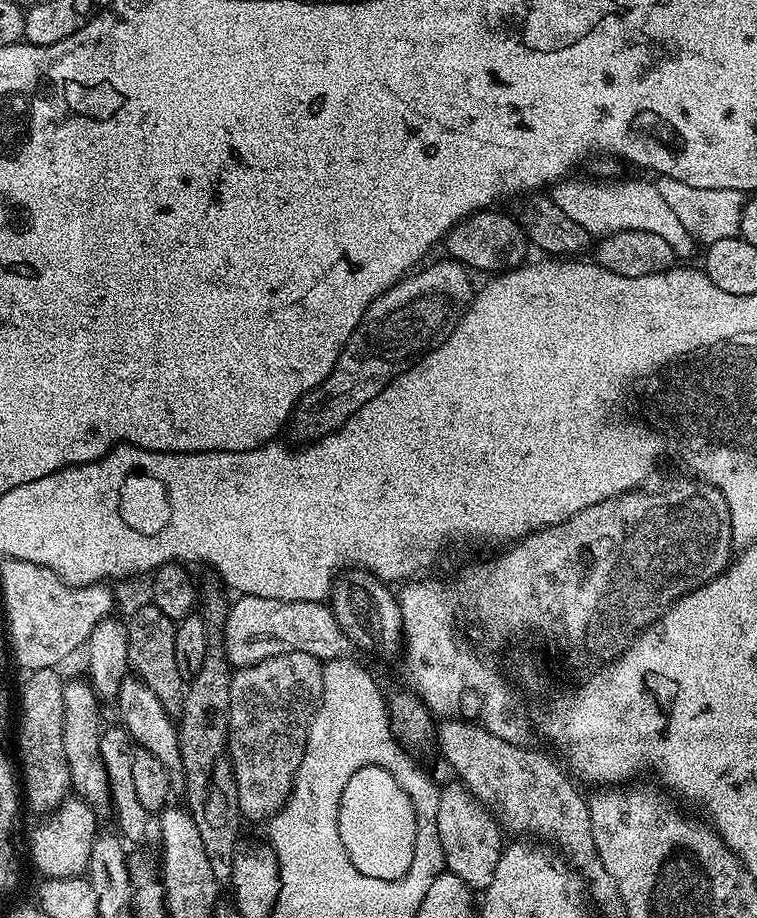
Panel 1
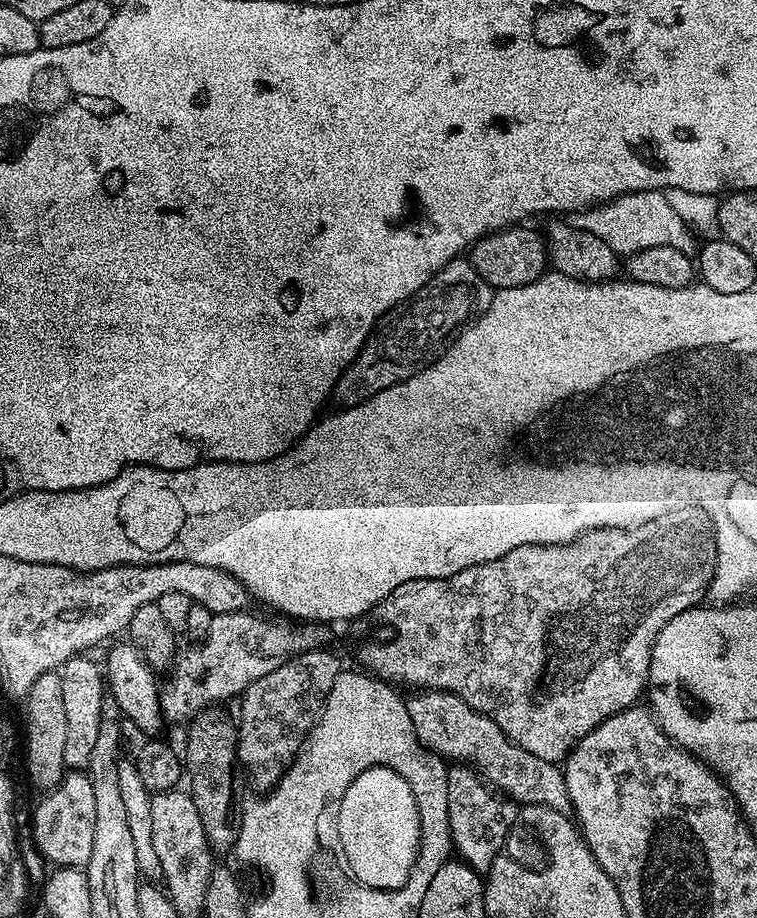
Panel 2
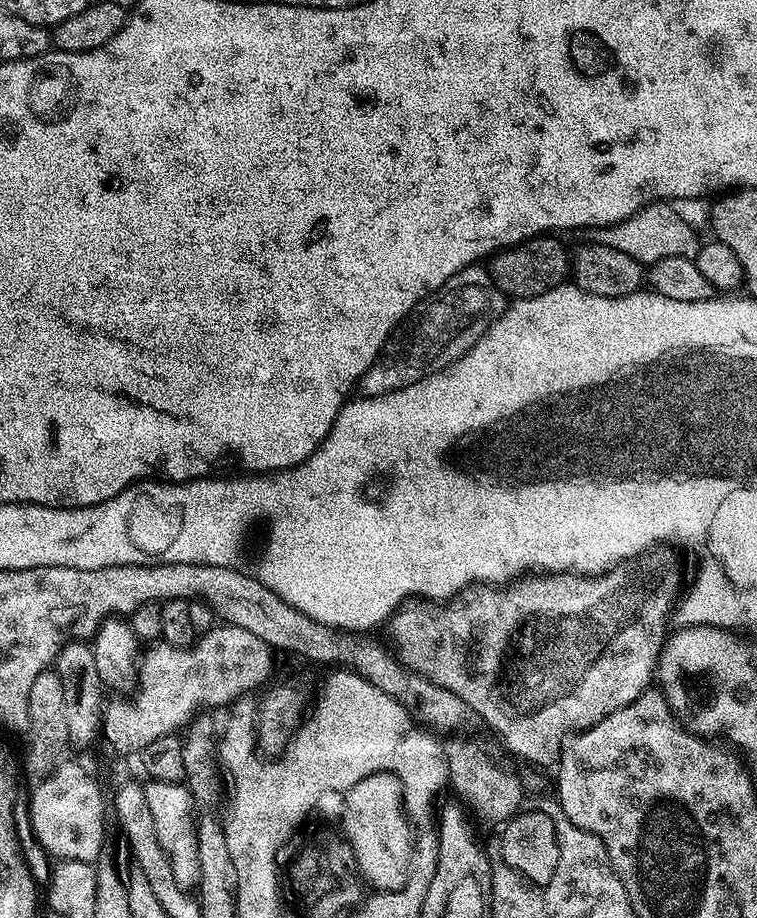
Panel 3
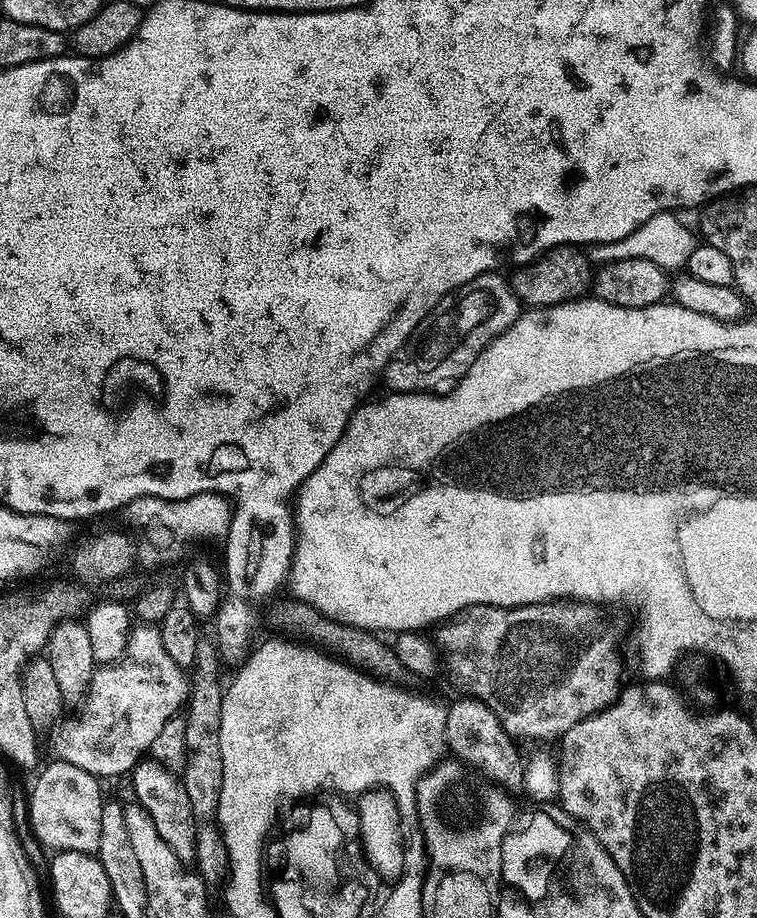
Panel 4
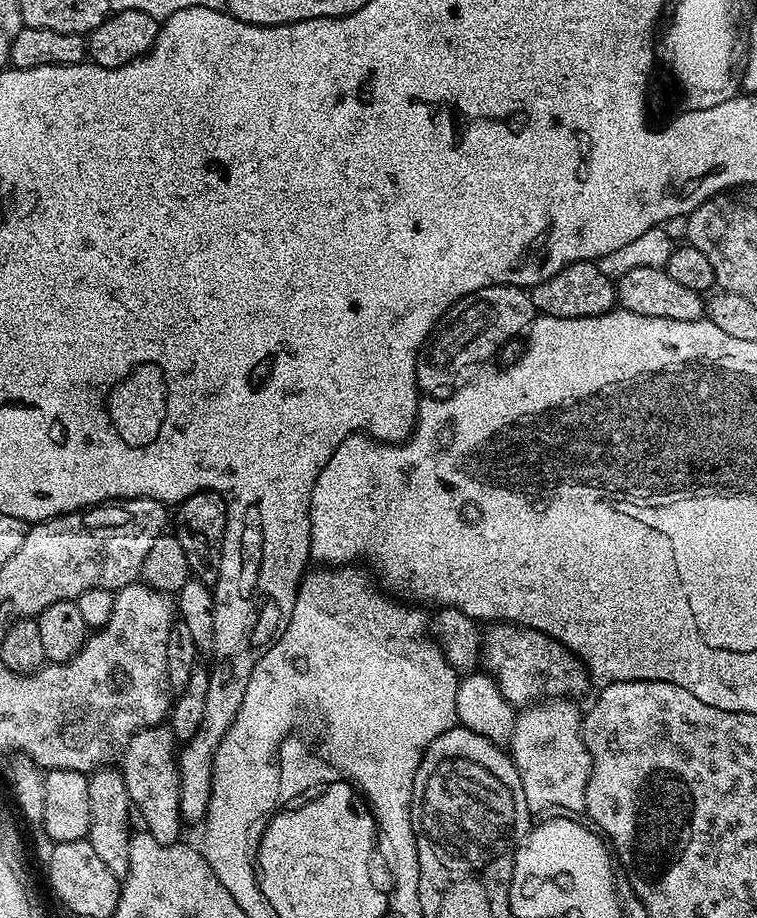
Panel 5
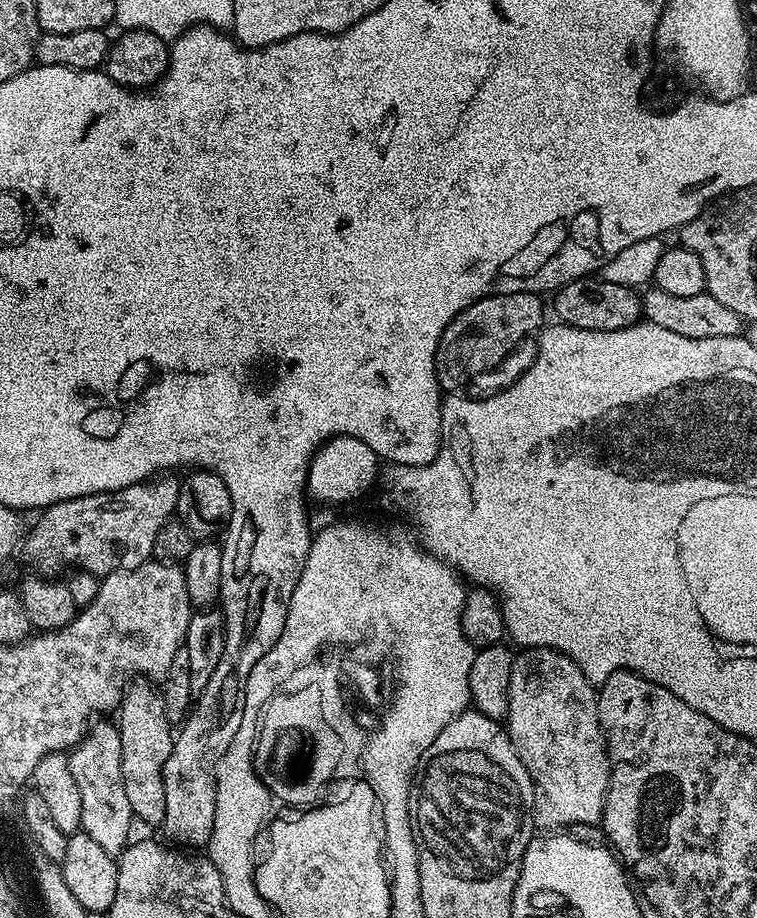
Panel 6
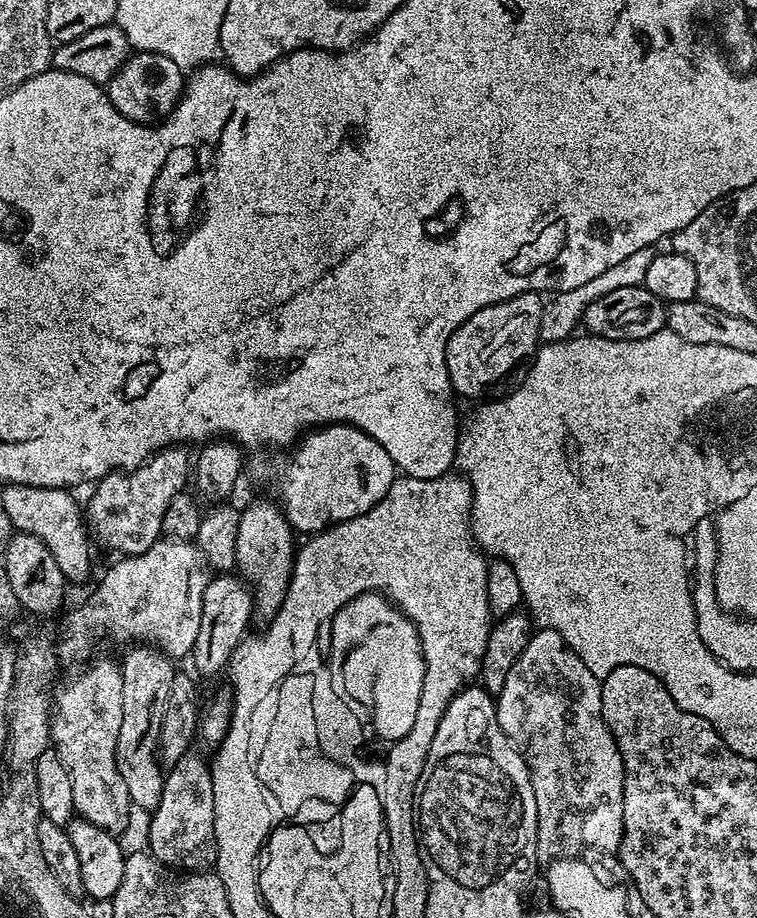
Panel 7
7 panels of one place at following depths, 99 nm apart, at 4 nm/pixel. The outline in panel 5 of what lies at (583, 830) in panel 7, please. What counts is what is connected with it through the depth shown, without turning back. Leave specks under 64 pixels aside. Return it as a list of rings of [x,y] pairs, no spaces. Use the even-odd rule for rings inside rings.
[[[548,698],[527,705],[517,715],[510,755],[522,778],[522,790],[526,790],[529,813],[547,808],[565,808],[568,814],[584,812],[592,755],[586,750],[581,709],[572,704],[568,698]]]

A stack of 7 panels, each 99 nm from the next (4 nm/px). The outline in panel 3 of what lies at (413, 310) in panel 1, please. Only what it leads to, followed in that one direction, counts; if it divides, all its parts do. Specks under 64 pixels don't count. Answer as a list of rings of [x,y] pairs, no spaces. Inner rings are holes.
[[[473,266],[464,268],[454,278],[444,283],[444,287],[438,292],[432,293],[410,317],[410,322],[405,323],[393,335],[392,339],[384,345],[380,356],[372,365],[370,370],[360,380],[359,391],[365,396],[381,396],[387,392],[397,392],[414,382],[424,380],[430,374],[442,371],[450,367],[458,358],[462,358],[486,334],[488,327],[504,313],[506,297],[504,292],[497,286],[491,271],[484,266]]]

